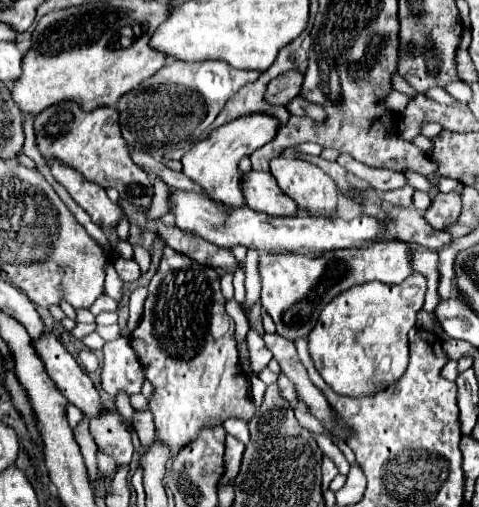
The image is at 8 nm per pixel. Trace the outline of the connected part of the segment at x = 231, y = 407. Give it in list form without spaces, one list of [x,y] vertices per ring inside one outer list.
[[[167,248],[163,252],[159,270],[149,282],[141,324],[129,344],[145,370],[145,378],[153,384],[149,408],[155,418],[157,438],[171,448],[173,456],[203,426],[221,424],[227,418],[249,422],[255,406],[247,398],[249,382],[239,368],[235,322],[225,312],[219,274],[197,262],[185,268],[185,256],[167,256]]]

